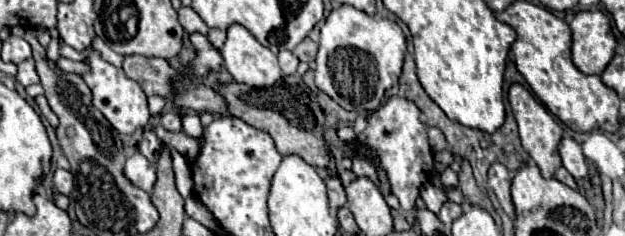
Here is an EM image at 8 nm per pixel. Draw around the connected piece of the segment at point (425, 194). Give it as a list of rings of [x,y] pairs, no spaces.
[[[433,184],[423,186],[421,198],[425,200],[425,206],[427,206],[431,212],[435,212],[435,214],[439,214],[439,208],[441,208],[441,206],[443,206],[443,204],[449,200],[449,198],[447,198],[447,194],[445,194],[443,190],[435,188]]]

